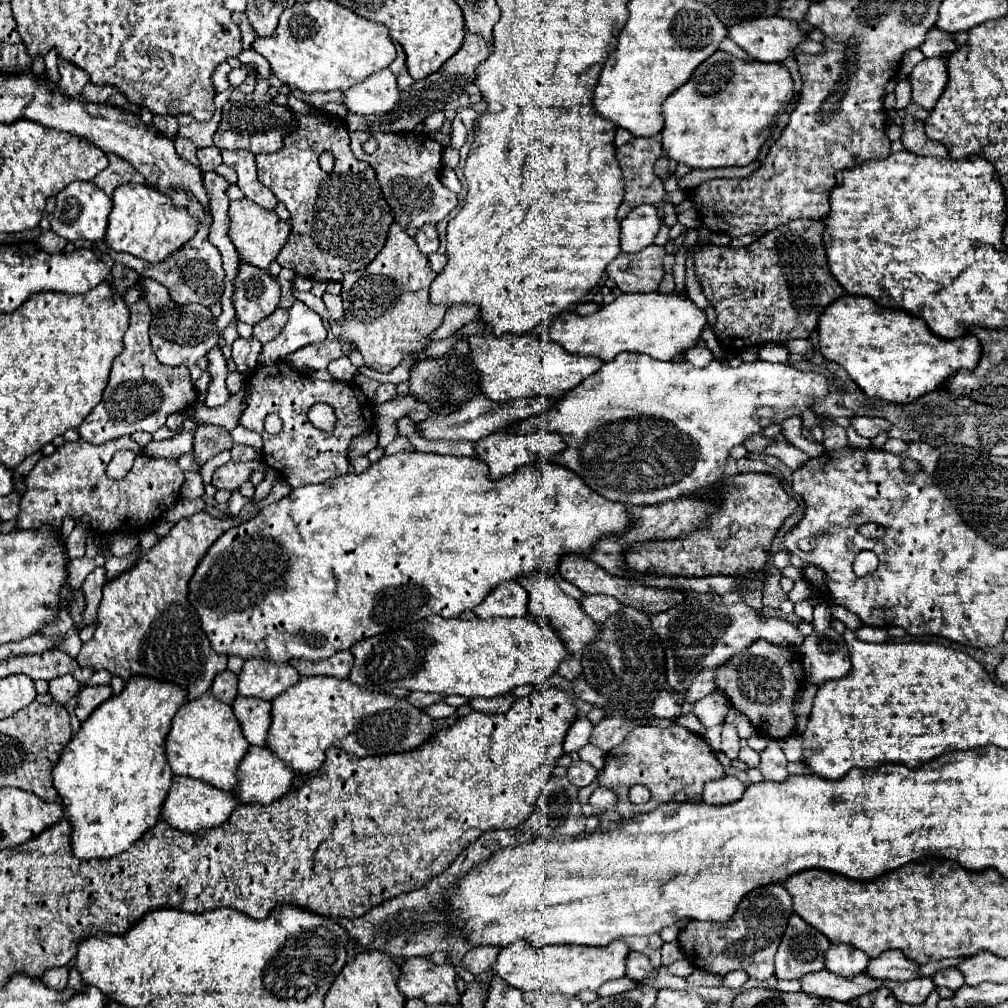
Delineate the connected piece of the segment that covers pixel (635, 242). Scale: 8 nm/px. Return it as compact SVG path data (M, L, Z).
M641 205L635 207L623 221L621 221L621 249L623 251L641 251L653 243L655 235L659 233L661 219L657 215L655 205Z

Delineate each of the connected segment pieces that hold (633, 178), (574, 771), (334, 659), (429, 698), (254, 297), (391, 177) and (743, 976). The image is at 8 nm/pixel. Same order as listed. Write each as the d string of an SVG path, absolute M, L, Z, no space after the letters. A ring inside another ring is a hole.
M655 137L633 139L617 147L615 155L625 177L623 203L653 203L653 199L659 199L659 191L665 191L665 187L653 173L653 163L663 155L661 141Z
M573 761L571 767L567 769L567 779L575 785L575 787L587 787L597 775L597 769L585 761Z
M337 651L329 659L321 659L321 661L291 659L289 663L299 671L299 675L329 675L329 677L345 679L353 667L353 653Z
M413 691L413 693L407 695L407 701L409 701L411 705L419 707L419 709L425 709L425 707L429 707L429 705L433 705L433 703L443 701L443 699L445 699L445 695L423 695L421 691Z
M239 261L231 297L239 321L249 325L259 323L279 307L279 297L281 287L277 279L269 275L269 271Z
M349 131L349 137L351 137L351 151L355 153L355 157L367 161L375 169L387 205L393 211L393 219L403 229L409 227L419 229L425 223L437 225L441 219L449 215L451 209L457 207L457 195L451 193L447 187L443 187L443 183L439 181L443 147L435 143L435 139L417 133L369 133L369 131ZM371 137L377 139L379 147L375 153L369 155L363 151L363 143ZM423 137L427 137L427 141Z
M737 969L737 971L731 971L731 973L727 973L727 975L723 977L723 985L729 987L729 989L739 989L739 987L745 985L747 979L749 979L749 975L747 975L745 971Z

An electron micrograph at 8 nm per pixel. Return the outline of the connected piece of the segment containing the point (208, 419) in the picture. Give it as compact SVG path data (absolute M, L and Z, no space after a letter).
M241 389L239 393L231 395L225 405L217 407L217 409L209 409L203 403L195 403L193 415L197 417L198 425L215 424L230 431L239 424L239 417L241 417L241 413L245 409L247 395L249 395L249 391Z

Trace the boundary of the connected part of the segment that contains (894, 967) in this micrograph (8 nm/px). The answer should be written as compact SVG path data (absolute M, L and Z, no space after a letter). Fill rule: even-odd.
M885 951L879 957L871 959L867 973L875 979L899 979L911 981L919 977L919 963L905 959L903 951Z

